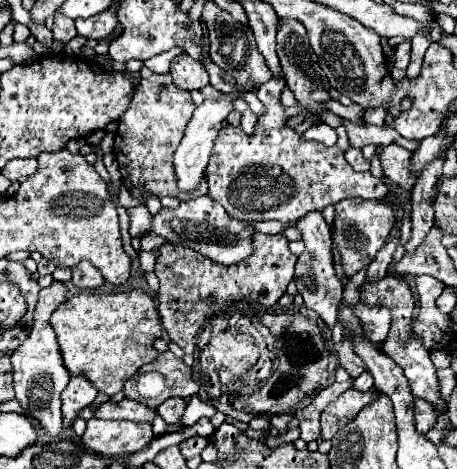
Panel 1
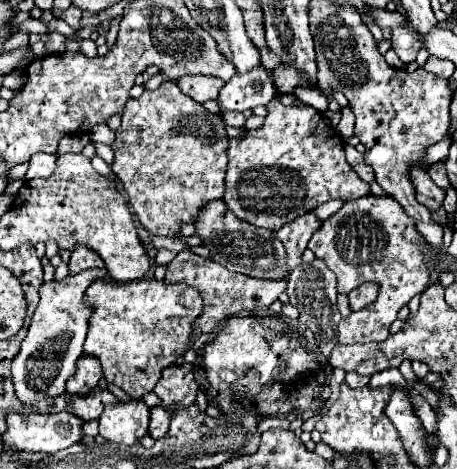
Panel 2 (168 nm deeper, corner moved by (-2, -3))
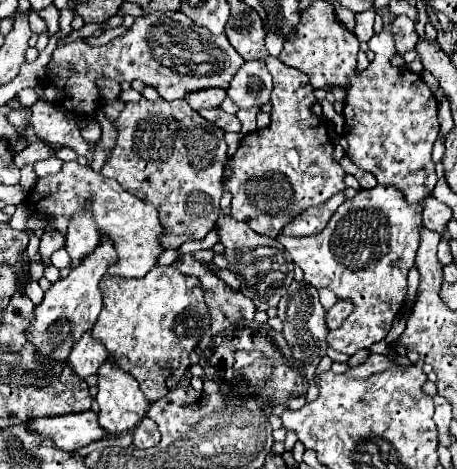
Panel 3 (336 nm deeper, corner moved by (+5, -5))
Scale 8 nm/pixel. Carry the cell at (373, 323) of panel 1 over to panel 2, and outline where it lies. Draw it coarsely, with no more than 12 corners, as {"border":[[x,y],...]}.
{"border":[[392,197],[346,201],[308,241],[348,293],[380,295],[338,342],[384,341],[430,281],[414,219]]}

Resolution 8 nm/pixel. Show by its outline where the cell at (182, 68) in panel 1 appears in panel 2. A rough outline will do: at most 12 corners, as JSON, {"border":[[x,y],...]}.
{"border":[[186,75],[176,85],[196,103],[218,97],[224,81]]}

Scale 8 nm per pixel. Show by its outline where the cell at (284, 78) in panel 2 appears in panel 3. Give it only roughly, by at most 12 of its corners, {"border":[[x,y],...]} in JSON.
{"border":[[277,57],[243,137],[233,219],[277,237],[345,189],[309,77]]}

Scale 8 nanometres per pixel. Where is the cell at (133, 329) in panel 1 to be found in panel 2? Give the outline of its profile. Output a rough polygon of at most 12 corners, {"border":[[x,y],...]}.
{"border":[[94,281],[84,355],[132,399],[192,347],[196,289]]}

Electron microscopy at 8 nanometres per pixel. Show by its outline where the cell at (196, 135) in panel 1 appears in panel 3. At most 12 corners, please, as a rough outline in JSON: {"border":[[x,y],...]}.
{"border":[[247,61],[227,89],[243,109],[269,103],[265,61]]}

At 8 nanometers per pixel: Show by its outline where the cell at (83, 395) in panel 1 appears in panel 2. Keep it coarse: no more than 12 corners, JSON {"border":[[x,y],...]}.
{"border":[[84,355],[68,379],[70,395],[88,395],[102,377],[98,359]]}

